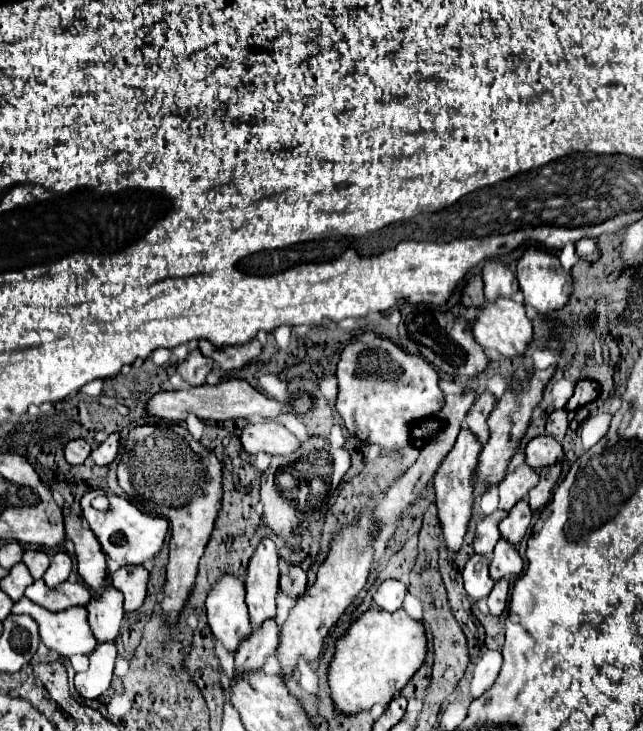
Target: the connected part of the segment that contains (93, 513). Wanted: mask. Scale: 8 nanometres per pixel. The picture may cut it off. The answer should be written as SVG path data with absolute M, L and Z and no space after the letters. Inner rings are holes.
M90 491L82 497L82 517L90 523L90 529L94 531L96 539L102 545L102 551L108 555L108 559L116 565L144 565L150 567L152 559L162 551L162 543L168 535L168 521L164 517L142 513L136 505L132 505L128 499L110 495L110 507L106 511L98 511L92 507L92 499L98 497L100 491Z

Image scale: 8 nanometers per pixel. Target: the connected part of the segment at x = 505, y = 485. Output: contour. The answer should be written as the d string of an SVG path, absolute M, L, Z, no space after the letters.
M526 463L520 465L516 471L508 473L500 481L500 509L510 511L518 501L526 499L530 489L538 485L538 471L528 467Z

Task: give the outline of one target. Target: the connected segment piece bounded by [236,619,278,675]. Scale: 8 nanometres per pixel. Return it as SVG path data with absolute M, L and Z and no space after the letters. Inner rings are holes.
M266 621L260 633L250 633L244 639L244 645L236 651L236 675L258 671L264 667L266 657L276 651L278 627L276 621Z

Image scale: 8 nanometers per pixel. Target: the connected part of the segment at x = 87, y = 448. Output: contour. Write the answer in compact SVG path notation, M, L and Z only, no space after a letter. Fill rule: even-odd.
M74 439L74 441L70 441L70 443L66 445L66 449L64 449L66 461L72 463L72 465L82 465L82 463L88 459L90 451L92 451L92 445L86 443L84 439Z

